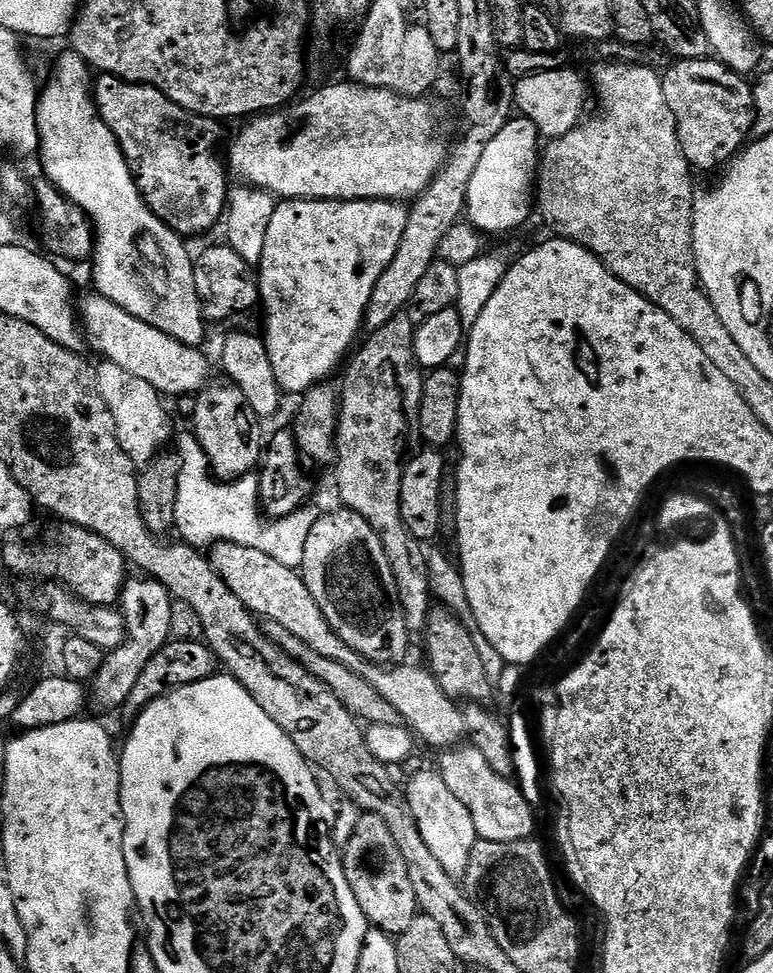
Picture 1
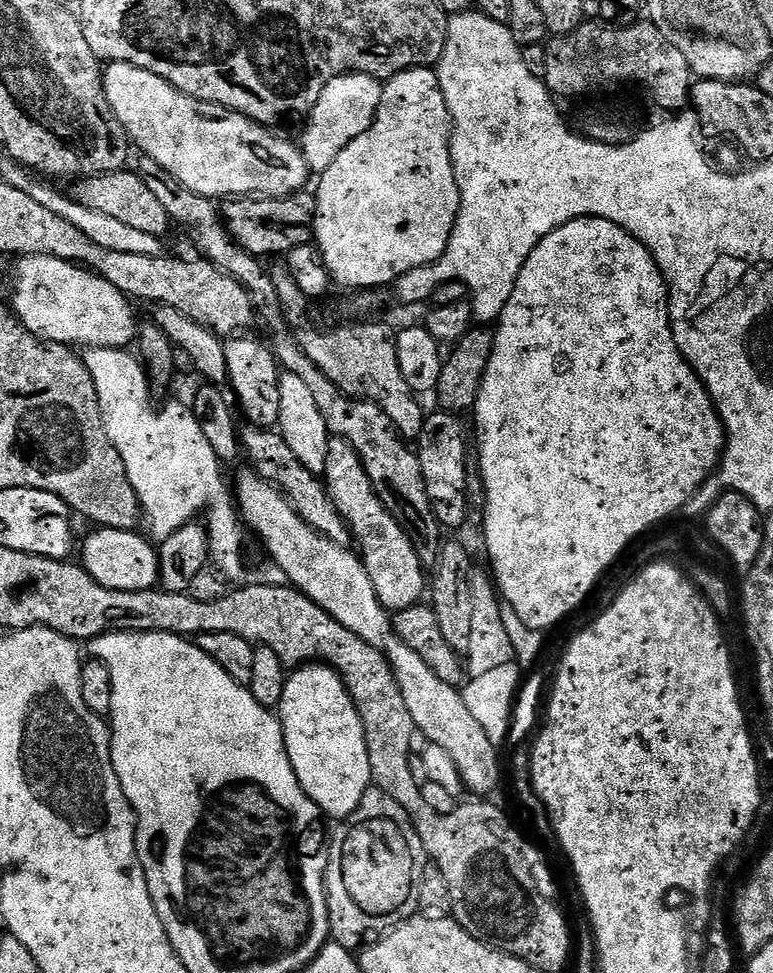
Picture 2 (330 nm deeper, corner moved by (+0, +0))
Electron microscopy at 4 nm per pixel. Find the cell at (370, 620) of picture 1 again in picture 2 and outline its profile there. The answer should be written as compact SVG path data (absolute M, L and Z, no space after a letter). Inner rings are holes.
M337 436L329 439L322 479L334 506L338 506L338 514L342 514L352 530L359 558L364 563L366 574L370 574L370 582L374 582L374 594L382 606L395 614L421 603L426 596L426 566L418 558L402 525L389 514L386 506L382 506L360 455L350 442Z

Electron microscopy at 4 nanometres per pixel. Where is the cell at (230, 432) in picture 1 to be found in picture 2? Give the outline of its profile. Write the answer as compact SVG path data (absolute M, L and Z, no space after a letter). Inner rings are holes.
M237 334L231 338L225 339L224 340L224 349L226 350L226 364L228 366L228 384L230 385L230 392L231 392L231 388L232 388L232 392L231 395L234 397L235 400L235 396L236 395L236 400L235 403L238 405L239 408L239 404L240 403L240 408L239 411L242 413L243 416L243 412L244 411L244 416L246 419L248 419L247 423L249 425L251 425L251 427L254 428L267 428L269 430L275 429L277 427L277 425L279 425L280 423L280 415L282 414L282 390L280 389L280 374L281 374L281 367L280 367L280 362L279 360L276 359L276 356L273 354L271 347L269 347L269 345L267 343L264 344L262 341L259 340L258 337L256 336L248 336L248 335L252 335L252 334Z

